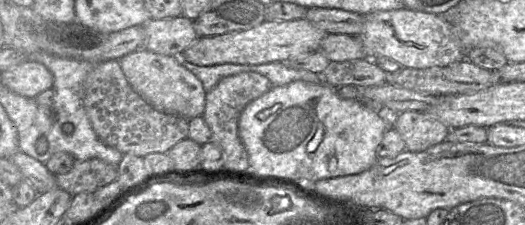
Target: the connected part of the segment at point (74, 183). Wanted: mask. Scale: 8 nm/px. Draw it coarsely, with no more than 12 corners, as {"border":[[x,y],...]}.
{"border":[[100,159],[75,160],[55,175],[72,196],[117,179],[118,166]]}

